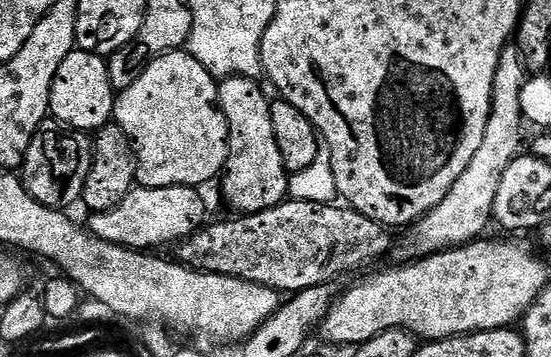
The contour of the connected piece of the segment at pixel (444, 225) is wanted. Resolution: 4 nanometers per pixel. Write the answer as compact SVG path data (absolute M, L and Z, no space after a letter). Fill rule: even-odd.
M507 46L496 69L494 96L484 142L480 144L480 149L476 149L476 157L472 157L472 165L468 165L468 169L460 175L448 197L403 234L407 235L403 237L402 248L398 251L399 260L423 259L425 255L434 255L437 251L444 251L448 247L473 243L485 232L482 230L486 226L491 226L496 205L496 189L500 189L500 177L504 177L504 169L508 169L510 162L520 154L521 147L518 146L522 143L522 127L524 128L520 93L527 78L528 72L517 46Z

